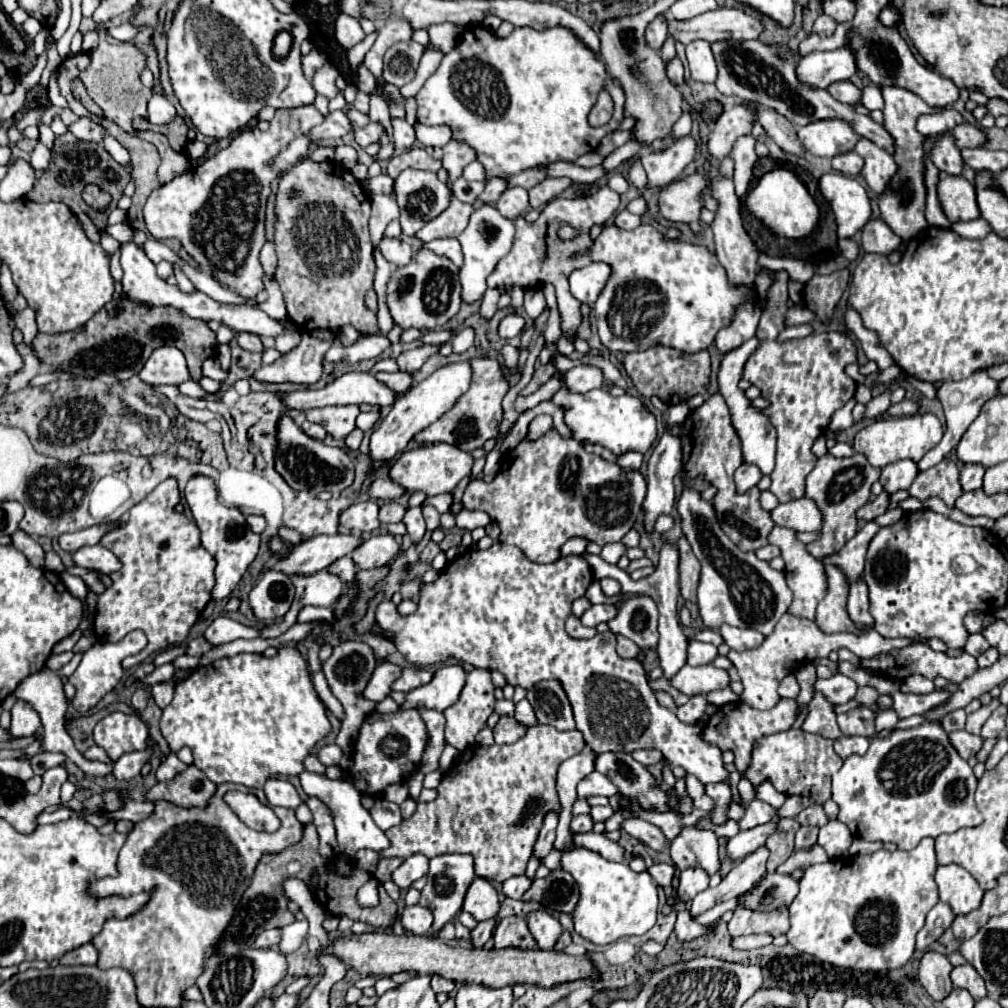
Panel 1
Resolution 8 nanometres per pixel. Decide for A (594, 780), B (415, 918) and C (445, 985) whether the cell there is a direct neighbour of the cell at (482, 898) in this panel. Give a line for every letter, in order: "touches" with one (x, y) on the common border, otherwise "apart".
A: apart
B: apart
C: apart

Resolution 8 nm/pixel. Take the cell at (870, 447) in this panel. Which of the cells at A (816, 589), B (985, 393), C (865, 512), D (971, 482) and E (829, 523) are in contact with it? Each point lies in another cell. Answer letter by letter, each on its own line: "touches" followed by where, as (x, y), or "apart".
A: apart
B: touches (937, 444)
C: apart
D: apart
E: touches (867, 460)

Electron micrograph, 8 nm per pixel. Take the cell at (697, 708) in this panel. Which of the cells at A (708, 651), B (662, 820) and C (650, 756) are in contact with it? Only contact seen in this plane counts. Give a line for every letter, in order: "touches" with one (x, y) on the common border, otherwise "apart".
A: apart
B: apart
C: apart

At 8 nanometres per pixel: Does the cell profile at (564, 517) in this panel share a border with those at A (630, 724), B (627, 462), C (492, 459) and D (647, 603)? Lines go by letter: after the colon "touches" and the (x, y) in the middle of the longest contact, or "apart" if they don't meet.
A: touches (526, 555)
B: touches (624, 469)
C: touches (499, 464)
D: apart

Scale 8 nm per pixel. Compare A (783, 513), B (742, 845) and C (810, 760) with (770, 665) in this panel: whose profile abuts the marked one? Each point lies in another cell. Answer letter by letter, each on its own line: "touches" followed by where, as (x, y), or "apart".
A: apart
B: apart
C: apart

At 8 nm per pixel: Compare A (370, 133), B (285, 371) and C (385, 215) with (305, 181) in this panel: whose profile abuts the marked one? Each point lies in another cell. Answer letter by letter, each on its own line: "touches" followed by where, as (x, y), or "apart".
A: apart
B: touches (319, 329)
C: touches (368, 222)

